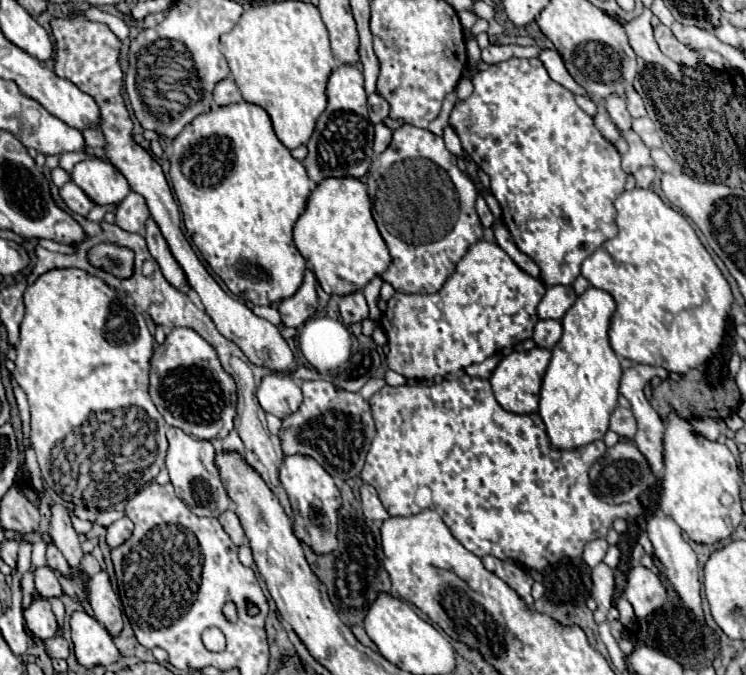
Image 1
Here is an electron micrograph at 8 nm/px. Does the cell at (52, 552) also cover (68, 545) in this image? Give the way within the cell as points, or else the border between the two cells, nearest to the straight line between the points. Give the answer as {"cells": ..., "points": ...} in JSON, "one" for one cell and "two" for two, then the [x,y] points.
{"cells":"two","points":[[52,544],[55,544],[55,547],[59,549],[60,554],[63,554],[63,557],[67,560],[68,566],[71,566],[73,573],[77,573]]}

